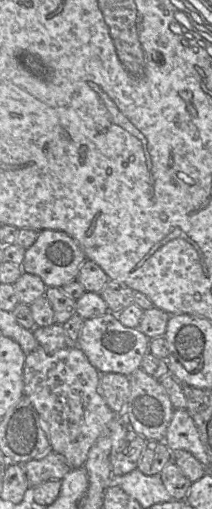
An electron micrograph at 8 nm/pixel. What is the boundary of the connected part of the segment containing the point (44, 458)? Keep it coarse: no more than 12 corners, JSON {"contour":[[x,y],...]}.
{"contour":[[52,450],[23,464],[30,487],[72,469]]}

